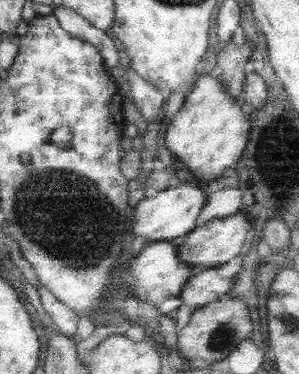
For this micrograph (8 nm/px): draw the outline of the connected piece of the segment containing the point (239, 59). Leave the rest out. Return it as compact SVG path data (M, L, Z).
M232 39L224 44L217 54L219 75L198 77L190 94L171 116L172 123L165 133L166 146L200 182L218 179L228 167L235 165L250 139L249 115L242 114L240 105L232 97L238 97L243 90L244 65L250 59L251 47L251 40L245 41L239 47L235 46Z

